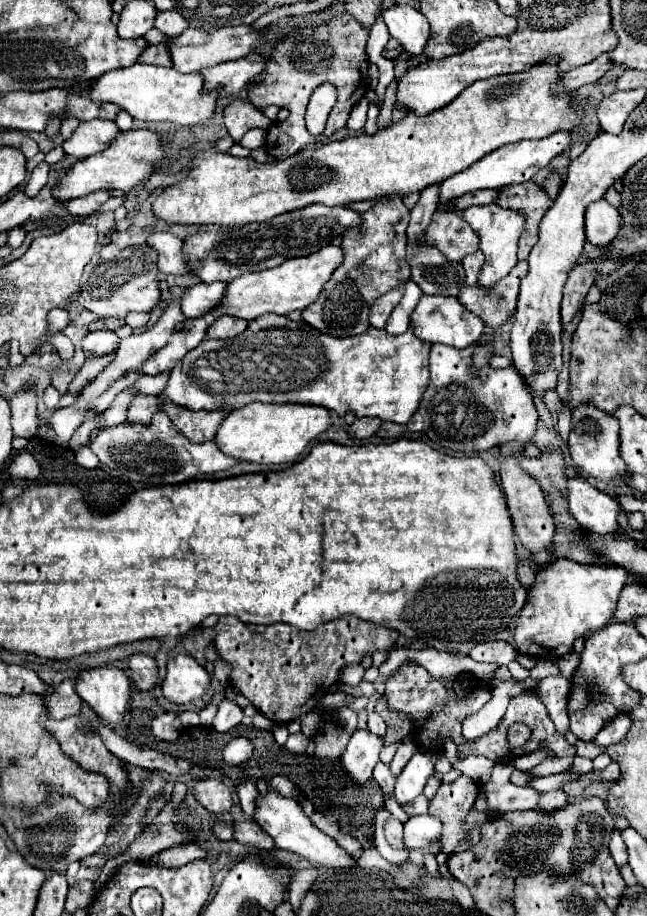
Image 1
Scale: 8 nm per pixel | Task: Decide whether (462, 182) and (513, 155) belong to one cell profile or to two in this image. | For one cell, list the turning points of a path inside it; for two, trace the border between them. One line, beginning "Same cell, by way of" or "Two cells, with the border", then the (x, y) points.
Same cell, by way of (488, 176)

